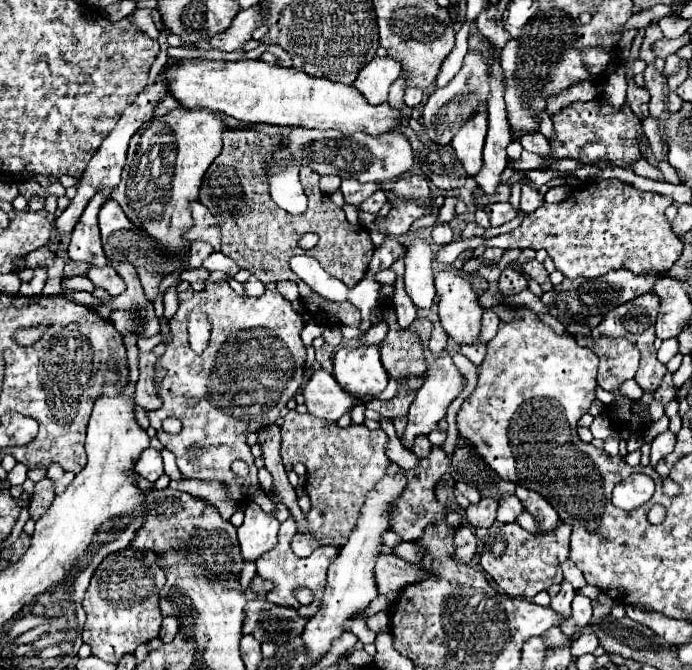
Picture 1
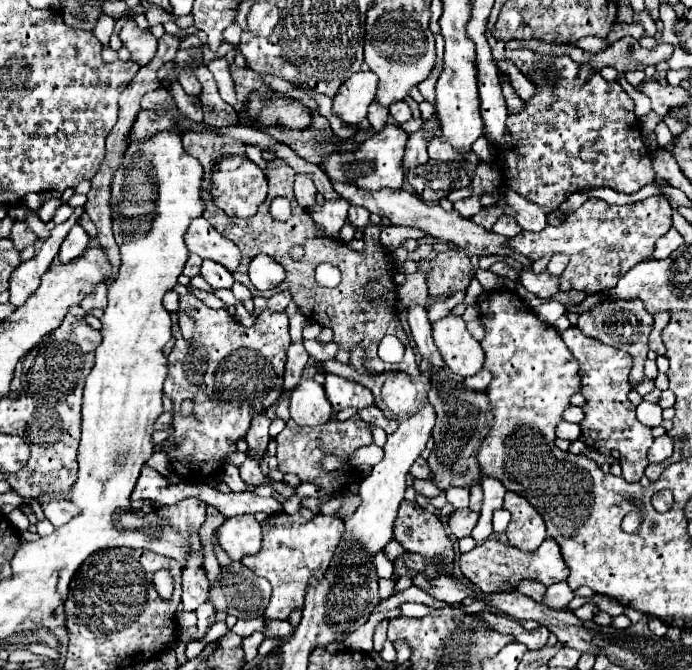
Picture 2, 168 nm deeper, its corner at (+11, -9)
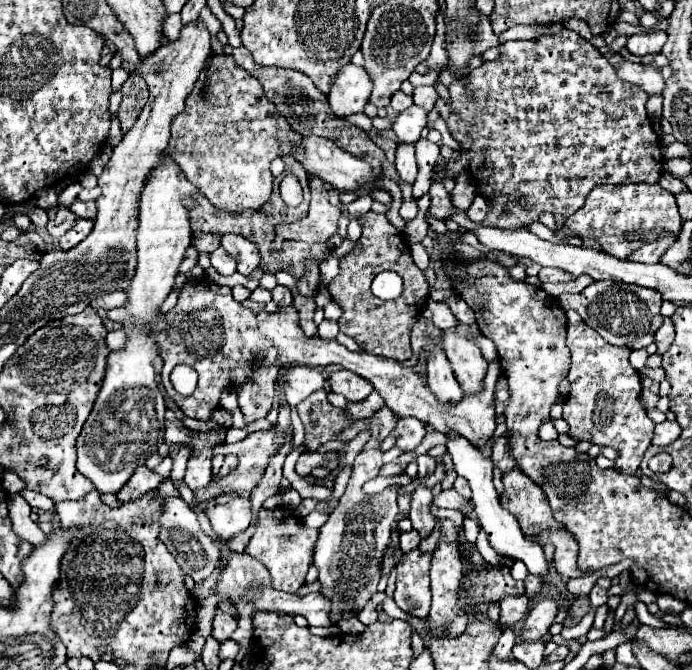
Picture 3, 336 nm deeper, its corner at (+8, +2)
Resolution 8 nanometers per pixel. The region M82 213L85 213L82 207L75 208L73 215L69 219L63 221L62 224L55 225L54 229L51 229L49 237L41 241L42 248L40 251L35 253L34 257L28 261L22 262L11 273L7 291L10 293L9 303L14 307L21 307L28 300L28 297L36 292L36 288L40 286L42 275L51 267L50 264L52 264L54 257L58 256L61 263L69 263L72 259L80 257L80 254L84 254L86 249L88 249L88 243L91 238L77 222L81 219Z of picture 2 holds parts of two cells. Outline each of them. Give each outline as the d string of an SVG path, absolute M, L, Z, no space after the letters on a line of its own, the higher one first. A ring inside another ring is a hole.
M82 207L75 208L69 219L63 221L62 224L55 225L54 229L51 229L49 237L41 241L40 251L28 261L22 262L11 273L7 291L10 293L9 303L14 307L21 307L28 297L36 292L42 275L51 267L50 264L58 255L64 238L68 235L70 228L81 219L82 213L85 213Z
M77 222L76 225L70 228L68 235L64 238L64 242L58 250L58 259L61 263L69 263L72 259L80 257L80 254L84 254L88 249L90 239L88 233Z

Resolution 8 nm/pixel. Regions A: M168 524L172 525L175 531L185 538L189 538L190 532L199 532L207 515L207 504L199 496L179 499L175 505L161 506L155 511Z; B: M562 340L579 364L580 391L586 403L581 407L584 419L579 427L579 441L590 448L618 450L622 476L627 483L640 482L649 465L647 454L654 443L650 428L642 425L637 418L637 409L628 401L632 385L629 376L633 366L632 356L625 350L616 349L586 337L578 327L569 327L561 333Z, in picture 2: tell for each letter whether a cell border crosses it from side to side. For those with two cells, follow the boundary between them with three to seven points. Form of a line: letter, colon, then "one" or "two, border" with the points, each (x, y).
A: one
B: one

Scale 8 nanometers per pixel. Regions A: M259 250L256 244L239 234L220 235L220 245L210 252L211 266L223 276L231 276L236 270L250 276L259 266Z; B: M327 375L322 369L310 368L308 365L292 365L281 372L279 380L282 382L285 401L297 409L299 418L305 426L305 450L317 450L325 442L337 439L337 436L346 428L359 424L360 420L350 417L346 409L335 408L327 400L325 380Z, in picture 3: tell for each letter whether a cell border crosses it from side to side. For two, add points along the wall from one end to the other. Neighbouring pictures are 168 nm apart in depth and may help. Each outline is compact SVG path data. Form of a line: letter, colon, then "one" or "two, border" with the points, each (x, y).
A: two, border (219, 247), (235, 261), (237, 269)
B: two, border (323, 390), (315, 391), (303, 399), (296, 407)

